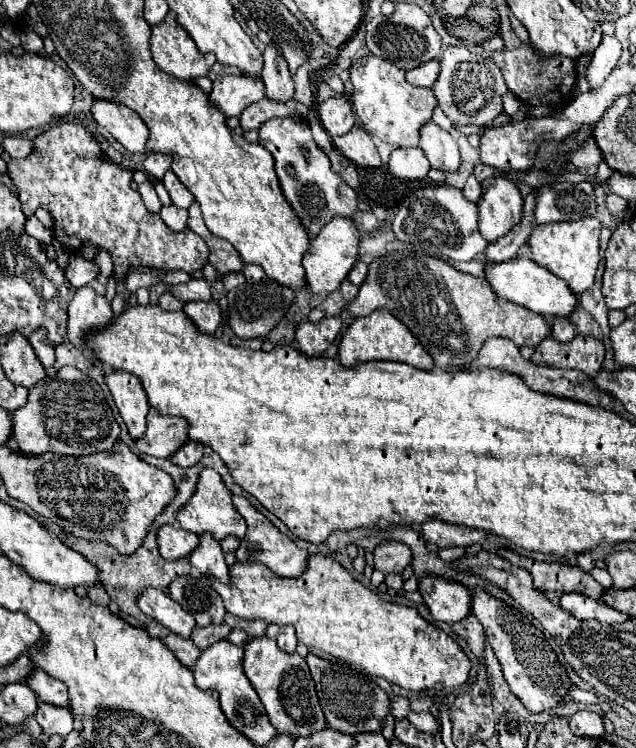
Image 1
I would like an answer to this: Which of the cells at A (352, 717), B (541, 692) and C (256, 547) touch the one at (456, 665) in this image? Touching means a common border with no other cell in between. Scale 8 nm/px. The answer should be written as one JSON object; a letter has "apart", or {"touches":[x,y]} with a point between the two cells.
{"A":{"touches":[355,666]},"B":"apart","C":{"touches":[275,573]}}

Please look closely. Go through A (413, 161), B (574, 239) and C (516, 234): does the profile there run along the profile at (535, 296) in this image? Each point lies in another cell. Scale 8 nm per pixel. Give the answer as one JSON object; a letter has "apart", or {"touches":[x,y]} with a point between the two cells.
{"A":"apart","B":{"touches":[554,275]},"C":{"touches":[502,261]}}

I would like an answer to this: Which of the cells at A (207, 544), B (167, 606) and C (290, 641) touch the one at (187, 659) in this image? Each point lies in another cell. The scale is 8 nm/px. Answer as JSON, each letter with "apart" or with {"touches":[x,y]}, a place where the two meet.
{"A":"apart","B":{"touches":[179,635]},"C":"apart"}

